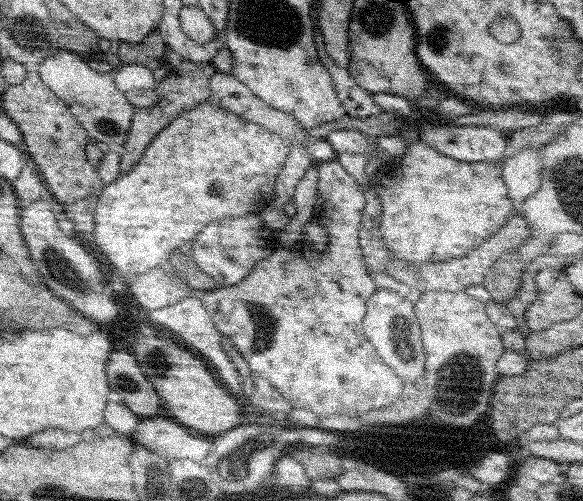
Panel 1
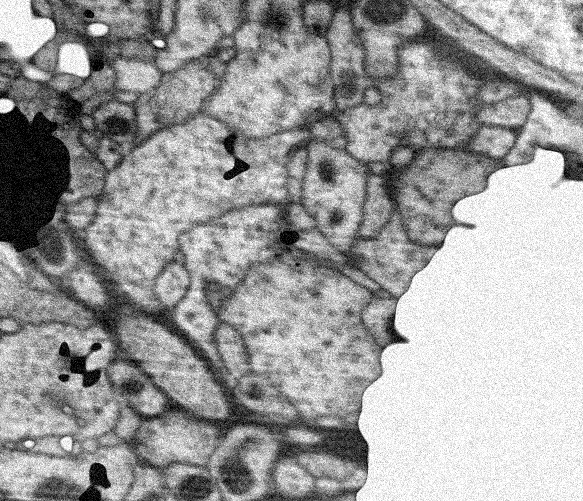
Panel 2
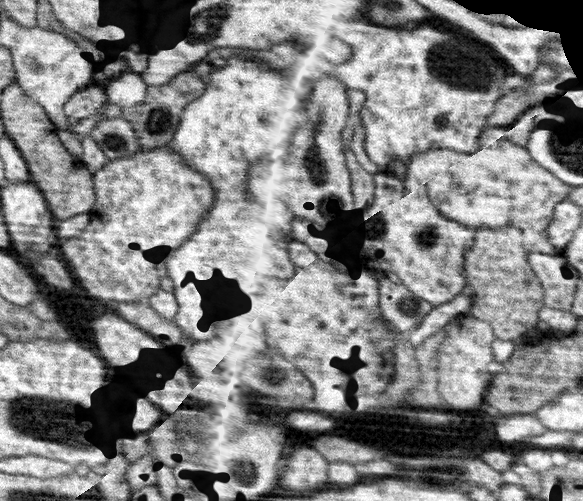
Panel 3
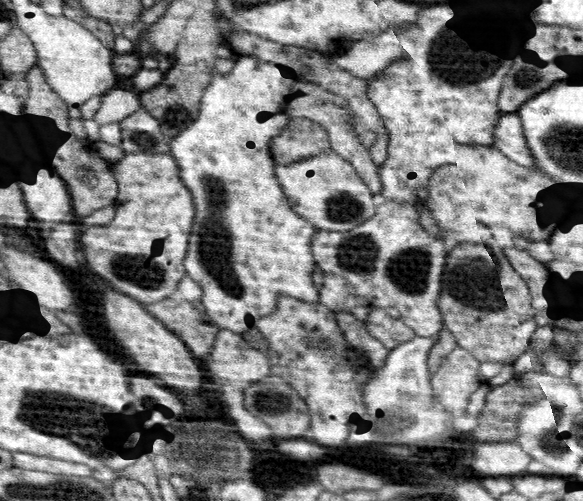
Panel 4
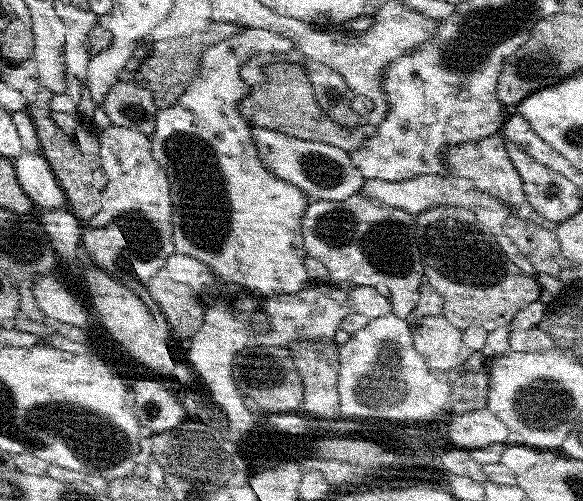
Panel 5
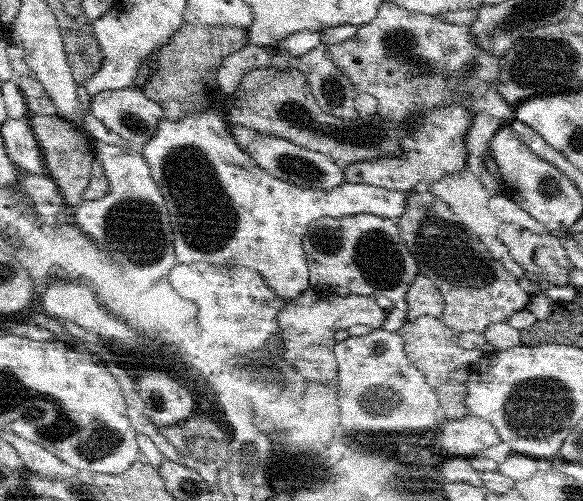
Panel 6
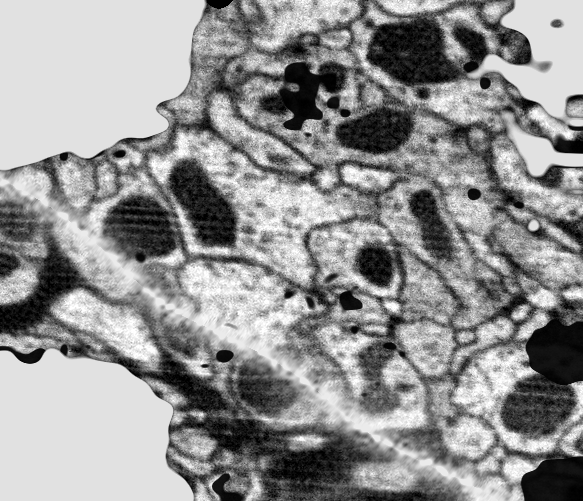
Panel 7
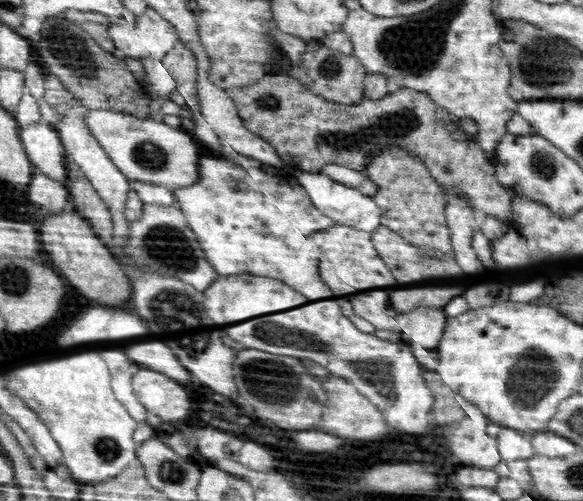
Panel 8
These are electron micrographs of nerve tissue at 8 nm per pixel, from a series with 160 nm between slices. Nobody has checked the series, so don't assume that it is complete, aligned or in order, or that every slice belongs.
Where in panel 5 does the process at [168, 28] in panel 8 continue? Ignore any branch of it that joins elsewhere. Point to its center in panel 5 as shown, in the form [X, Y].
[145, 0]

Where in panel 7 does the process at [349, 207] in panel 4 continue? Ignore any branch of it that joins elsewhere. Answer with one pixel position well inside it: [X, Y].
[268, 150]

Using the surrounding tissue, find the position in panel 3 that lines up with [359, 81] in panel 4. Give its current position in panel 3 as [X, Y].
[344, 69]

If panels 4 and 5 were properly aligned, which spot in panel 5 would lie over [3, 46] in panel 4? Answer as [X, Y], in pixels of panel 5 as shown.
[2, 49]

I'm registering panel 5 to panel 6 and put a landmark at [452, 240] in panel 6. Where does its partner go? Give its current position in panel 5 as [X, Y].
[454, 231]

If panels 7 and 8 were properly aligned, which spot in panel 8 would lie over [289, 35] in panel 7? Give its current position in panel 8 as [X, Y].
[287, 38]

